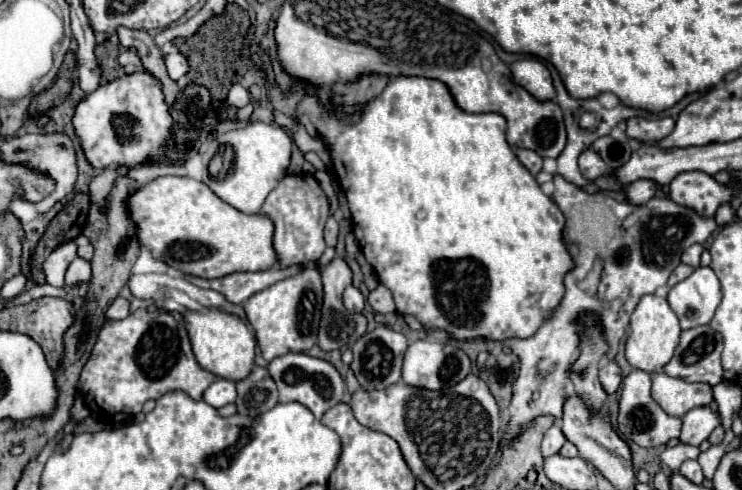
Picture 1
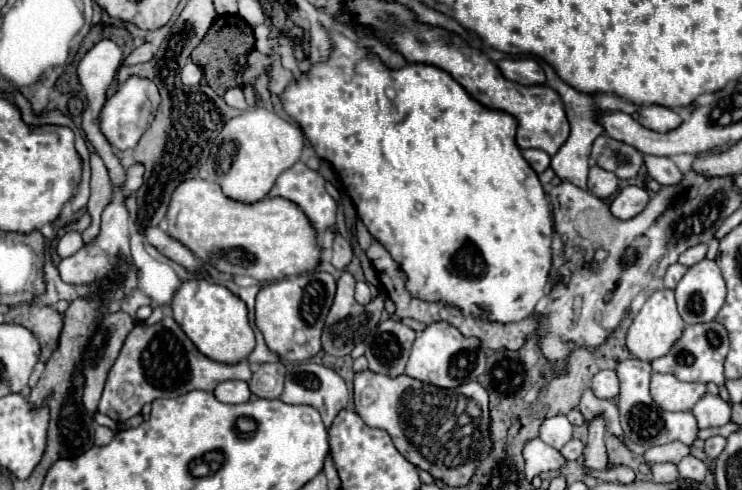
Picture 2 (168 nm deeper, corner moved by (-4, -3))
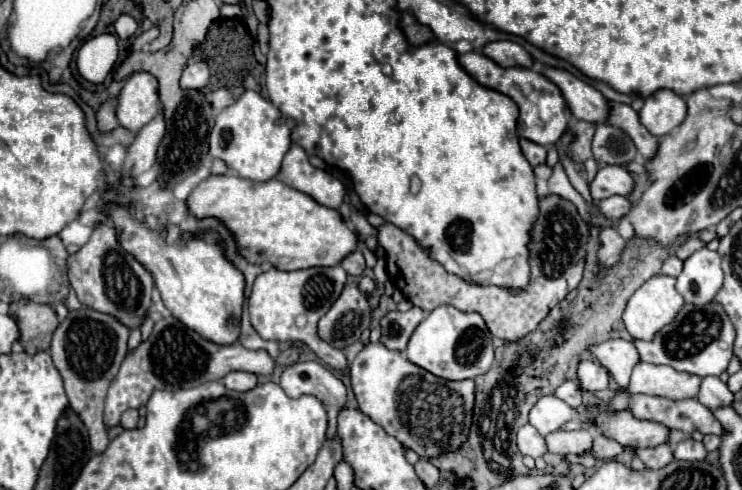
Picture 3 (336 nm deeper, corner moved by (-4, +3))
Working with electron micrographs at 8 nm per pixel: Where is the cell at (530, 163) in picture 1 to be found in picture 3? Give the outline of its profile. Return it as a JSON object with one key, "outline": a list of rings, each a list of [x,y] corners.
{"outline":[[[520,140],[520,146],[522,146],[522,152],[526,156],[526,160],[532,164],[532,166],[540,166],[546,162],[546,148],[540,146],[540,144],[534,144],[530,140]]]}

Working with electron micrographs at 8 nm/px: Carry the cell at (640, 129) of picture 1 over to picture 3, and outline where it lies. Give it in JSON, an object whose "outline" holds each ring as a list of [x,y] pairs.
{"outline":[[[658,90],[644,100],[644,106],[638,114],[642,126],[660,138],[682,124],[686,116],[686,102],[670,90]]]}

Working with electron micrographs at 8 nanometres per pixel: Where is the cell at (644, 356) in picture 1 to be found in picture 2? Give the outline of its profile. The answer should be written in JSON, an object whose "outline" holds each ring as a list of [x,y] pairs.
{"outline":[[[660,290],[654,296],[646,300],[646,304],[640,308],[640,312],[634,316],[628,332],[626,332],[626,346],[632,352],[632,356],[640,360],[652,362],[654,358],[660,358],[672,348],[672,344],[680,338],[680,332],[684,330],[684,320],[680,318],[676,310],[676,300],[674,300],[674,290]]]}

